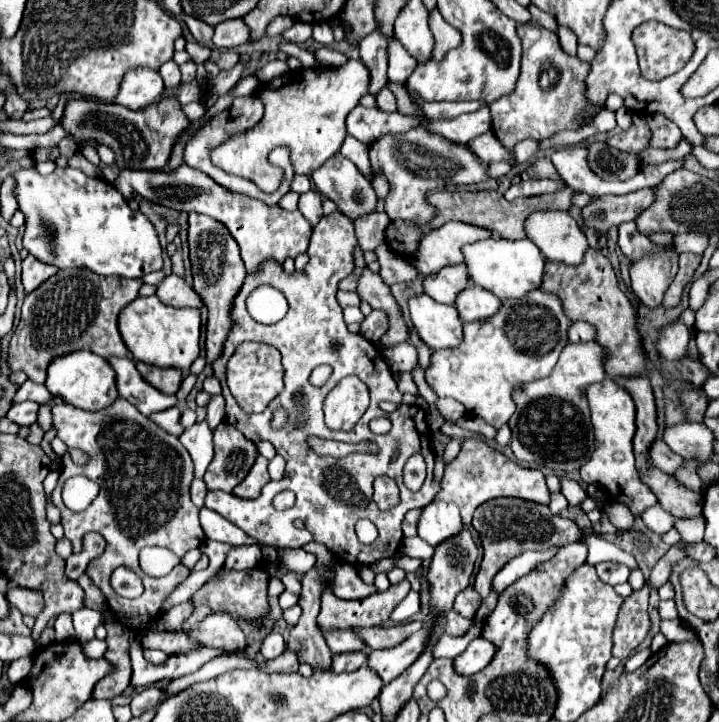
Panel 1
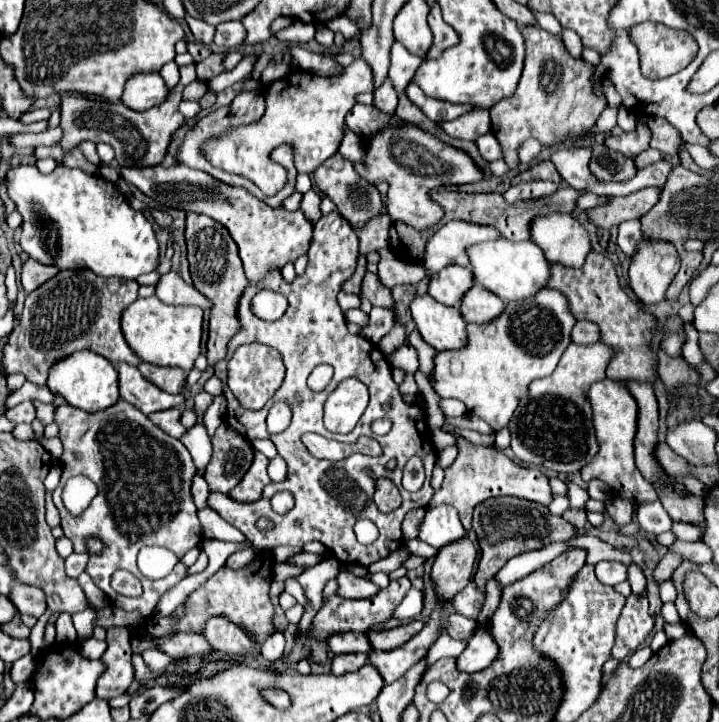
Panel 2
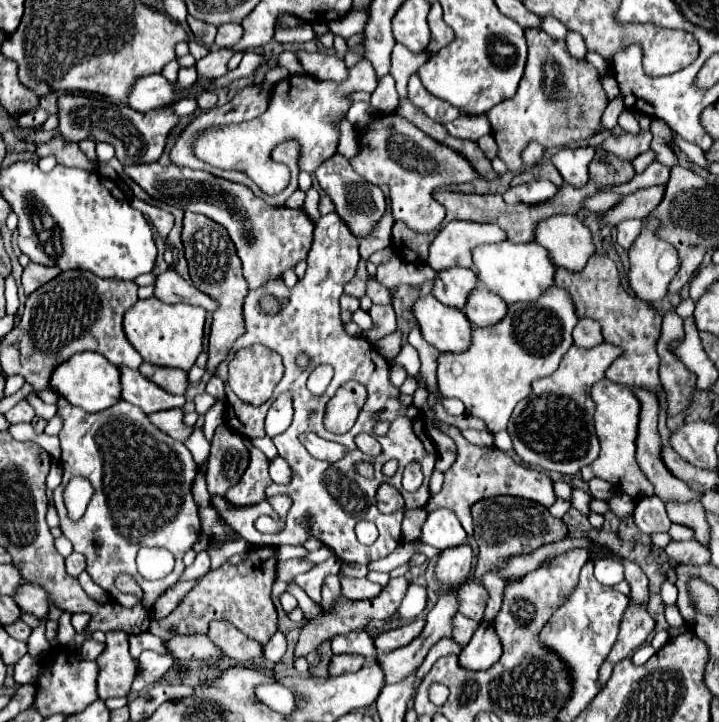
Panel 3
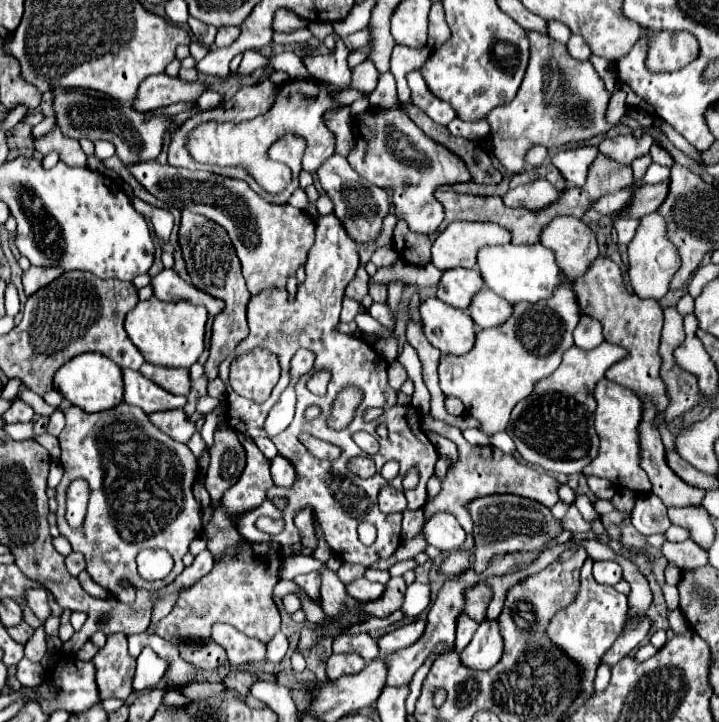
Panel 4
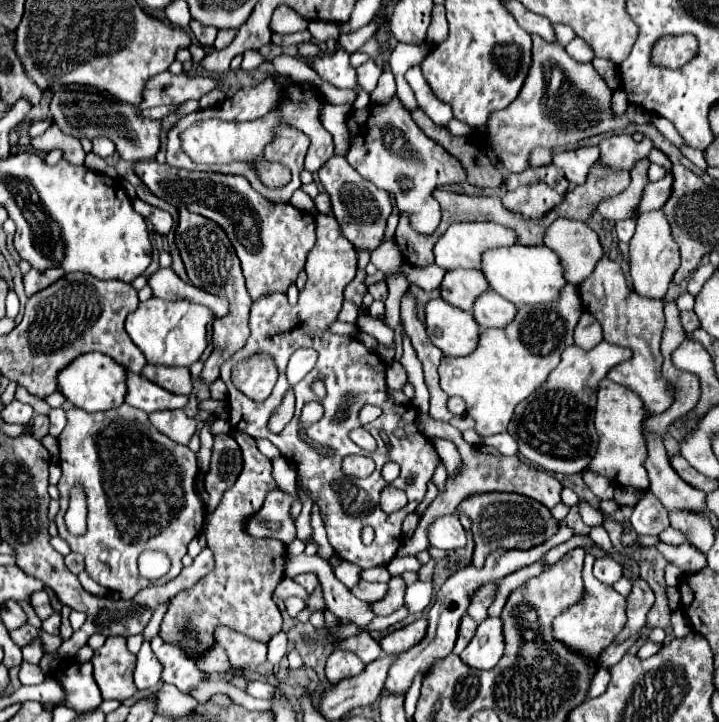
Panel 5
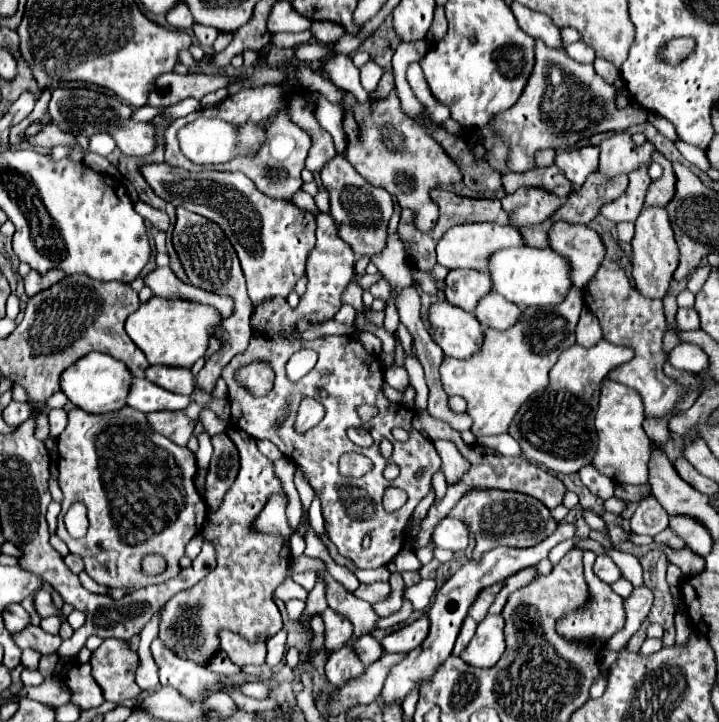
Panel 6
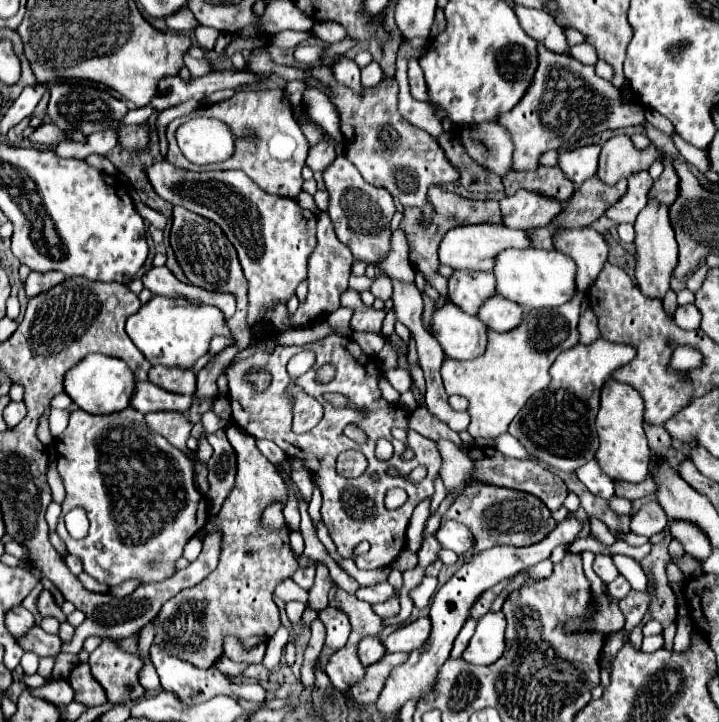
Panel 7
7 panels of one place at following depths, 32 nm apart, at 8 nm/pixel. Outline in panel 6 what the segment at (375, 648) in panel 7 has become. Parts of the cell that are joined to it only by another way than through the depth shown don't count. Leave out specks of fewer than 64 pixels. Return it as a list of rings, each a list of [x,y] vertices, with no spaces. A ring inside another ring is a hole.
[[[362,634],[362,636],[356,638],[356,640],[348,640],[346,646],[354,648],[356,654],[358,654],[358,658],[360,658],[366,666],[372,664],[372,662],[376,662],[376,660],[382,656],[382,652],[384,652],[382,646],[380,646],[380,642],[376,644],[376,640],[374,640],[370,634]]]

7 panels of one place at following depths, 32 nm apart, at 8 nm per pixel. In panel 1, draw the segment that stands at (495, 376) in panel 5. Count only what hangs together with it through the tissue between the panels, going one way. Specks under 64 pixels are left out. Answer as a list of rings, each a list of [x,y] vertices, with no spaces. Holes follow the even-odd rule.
[[[532,290],[522,298],[502,300],[494,316],[464,322],[460,346],[432,352],[426,382],[438,396],[458,400],[470,414],[500,428],[516,408],[512,402],[514,384],[546,378],[552,372],[562,348],[568,344],[568,326],[570,320],[552,294]]]

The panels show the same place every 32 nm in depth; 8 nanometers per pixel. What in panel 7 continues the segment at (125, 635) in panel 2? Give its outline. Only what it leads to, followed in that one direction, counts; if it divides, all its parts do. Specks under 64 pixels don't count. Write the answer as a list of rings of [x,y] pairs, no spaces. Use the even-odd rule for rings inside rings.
[[[102,640],[88,662],[92,676],[104,688],[108,702],[124,704],[142,696],[142,686],[138,684],[142,660],[132,652],[124,652],[116,640]]]

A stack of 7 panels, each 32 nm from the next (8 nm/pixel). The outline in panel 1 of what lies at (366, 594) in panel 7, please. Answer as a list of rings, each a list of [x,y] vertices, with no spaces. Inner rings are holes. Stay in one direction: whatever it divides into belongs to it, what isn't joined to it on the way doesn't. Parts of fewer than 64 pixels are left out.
[[[338,562],[334,566],[334,578],[330,580],[330,586],[332,586],[332,594],[342,600],[358,600],[376,592],[376,588],[364,584],[360,576],[354,572],[354,566],[346,562],[344,564]]]

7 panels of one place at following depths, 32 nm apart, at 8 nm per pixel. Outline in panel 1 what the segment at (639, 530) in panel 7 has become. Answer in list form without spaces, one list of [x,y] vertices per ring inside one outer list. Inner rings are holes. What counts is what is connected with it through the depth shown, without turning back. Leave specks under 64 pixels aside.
[[[658,504],[652,506],[652,508],[648,508],[648,510],[644,512],[642,520],[644,520],[644,524],[646,524],[652,532],[656,532],[656,534],[668,532],[668,530],[674,526],[674,522],[676,522],[676,518],[672,518],[670,514],[666,514]]]

